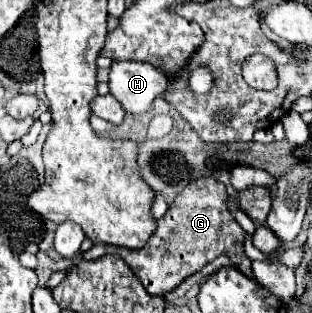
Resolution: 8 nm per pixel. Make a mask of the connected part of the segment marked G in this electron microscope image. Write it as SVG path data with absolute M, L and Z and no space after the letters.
M202 176L198 180L192 180L174 198L174 204L170 204L164 218L156 220L156 230L144 248L130 250L130 248L118 248L110 244L94 244L88 252L84 252L84 260L96 260L104 254L118 254L138 276L146 292L154 296L164 296L172 292L182 280L196 274L208 262L212 262L216 256L222 254L230 256L230 260L242 274L254 278L250 270L250 258L244 254L246 232L228 212L226 200L228 200L226 186L216 178Z

